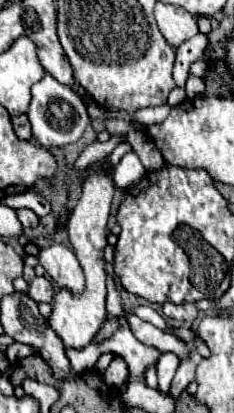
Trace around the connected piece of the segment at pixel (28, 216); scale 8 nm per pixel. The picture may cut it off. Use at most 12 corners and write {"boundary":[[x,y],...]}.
{"boundary":[[16,209],[24,227],[36,227],[38,215],[30,209]]}

